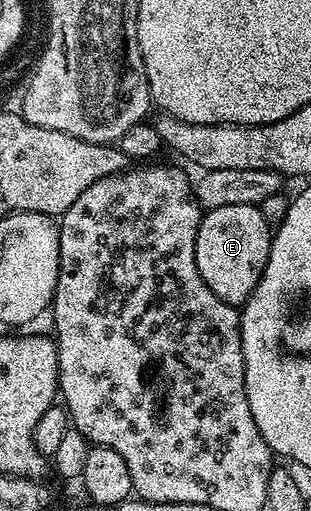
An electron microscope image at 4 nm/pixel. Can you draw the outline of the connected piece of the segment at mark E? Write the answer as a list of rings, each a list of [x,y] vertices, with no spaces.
[[[228,204],[224,208],[207,210],[202,215],[202,223],[196,232],[196,268],[200,268],[200,276],[208,288],[222,302],[229,306],[241,307],[252,296],[256,284],[260,284],[260,276],[268,264],[272,226],[261,215],[258,206],[248,204]]]

